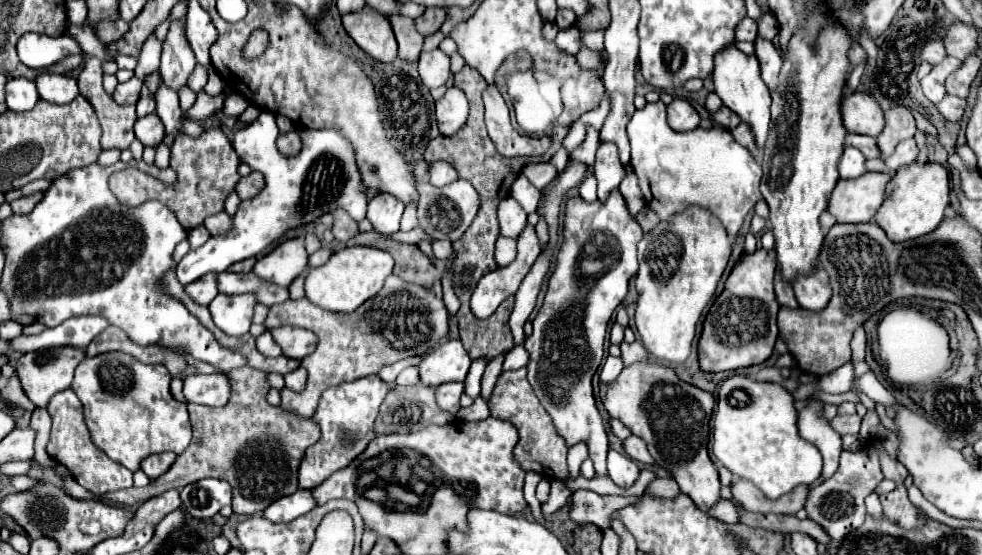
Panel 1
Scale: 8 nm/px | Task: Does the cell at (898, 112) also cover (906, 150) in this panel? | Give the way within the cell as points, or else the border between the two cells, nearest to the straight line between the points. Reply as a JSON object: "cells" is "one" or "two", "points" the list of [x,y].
{"cells":"two","points":[[884,161],[892,155],[895,147],[901,141],[913,138]]}

